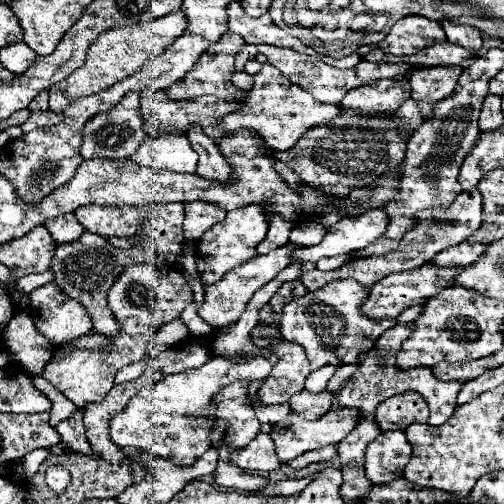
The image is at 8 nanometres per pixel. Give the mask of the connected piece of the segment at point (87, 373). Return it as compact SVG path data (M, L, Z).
M139 263L139 265L129 265L123 269L119 279L109 289L107 299L109 299L109 307L115 319L121 325L119 337L111 339L111 345L113 345L111 351L109 353L75 351L75 353L69 353L63 361L55 361L53 357L47 363L47 369L43 371L43 377L51 381L77 407L87 407L95 401L103 401L103 397L113 387L115 373L121 367L135 363L145 355L147 345L157 333L157 329L177 319L181 311L193 301L193 291L177 269Z

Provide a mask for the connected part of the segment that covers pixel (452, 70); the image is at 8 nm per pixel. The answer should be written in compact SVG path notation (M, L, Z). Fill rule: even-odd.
M459 65L417 69L417 71L413 71L413 77L409 77L411 97L415 101L437 103L443 97L451 95L451 91L457 85L459 75L461 75L461 67Z

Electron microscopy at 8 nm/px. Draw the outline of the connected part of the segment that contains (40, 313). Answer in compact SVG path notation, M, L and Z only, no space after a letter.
M53 283L35 289L29 301L37 329L53 345L67 343L71 339L87 335L93 329L87 309L79 301L67 297Z

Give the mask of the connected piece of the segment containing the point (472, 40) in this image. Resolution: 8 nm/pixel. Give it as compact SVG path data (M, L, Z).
M441 21L441 27L445 29L449 43L461 45L465 49L475 49L475 51L481 49L483 39L481 39L479 29L473 29L469 25L457 25L453 21Z

